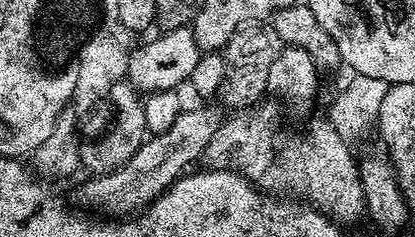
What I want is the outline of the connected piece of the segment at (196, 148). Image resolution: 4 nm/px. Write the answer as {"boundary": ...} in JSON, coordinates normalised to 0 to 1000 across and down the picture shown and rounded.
{"boundary":[[[508,456],[443,460],[402,553],[357,578],[301,700],[287,705],[263,738],[207,747],[205,755],[210,759],[181,802],[188,844],[243,890],[236,899],[263,920],[306,920],[342,890],[359,861],[371,857],[383,827],[390,827],[429,759],[429,747],[453,713],[448,705],[460,684],[472,688],[482,671],[494,616],[513,582],[513,565],[530,532],[530,519],[533,489],[525,489]]]}

